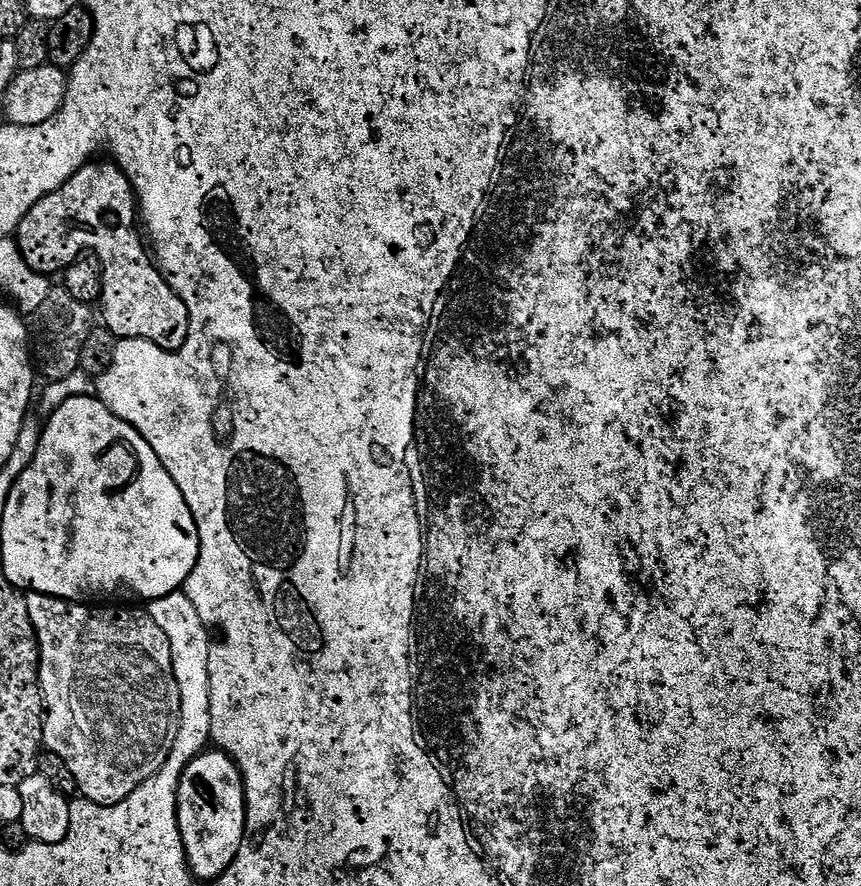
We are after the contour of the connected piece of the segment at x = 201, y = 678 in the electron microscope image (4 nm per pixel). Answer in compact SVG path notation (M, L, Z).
M184 591L171 592L166 595L166 600L158 598L158 601L160 604L156 604L156 608L146 604L144 610L158 623L167 640L172 640L170 654L172 673L177 686L177 711L165 753L164 767L146 782L140 783L127 797L132 800L132 820L140 820L140 852L156 852L156 860L168 860L168 864L172 864L172 860L176 860L176 852L180 852L180 864L188 864L181 832L177 826L175 788L180 784L180 774L185 766L207 747L210 740L207 689L209 637Z

